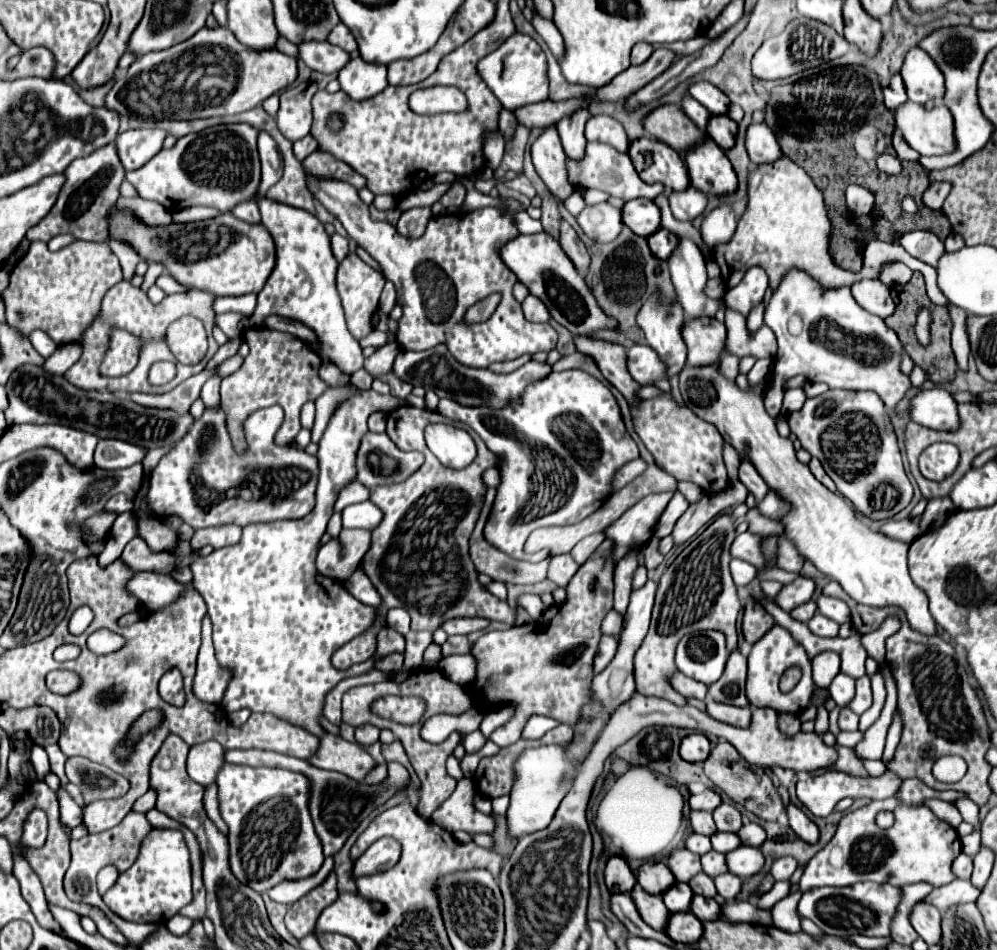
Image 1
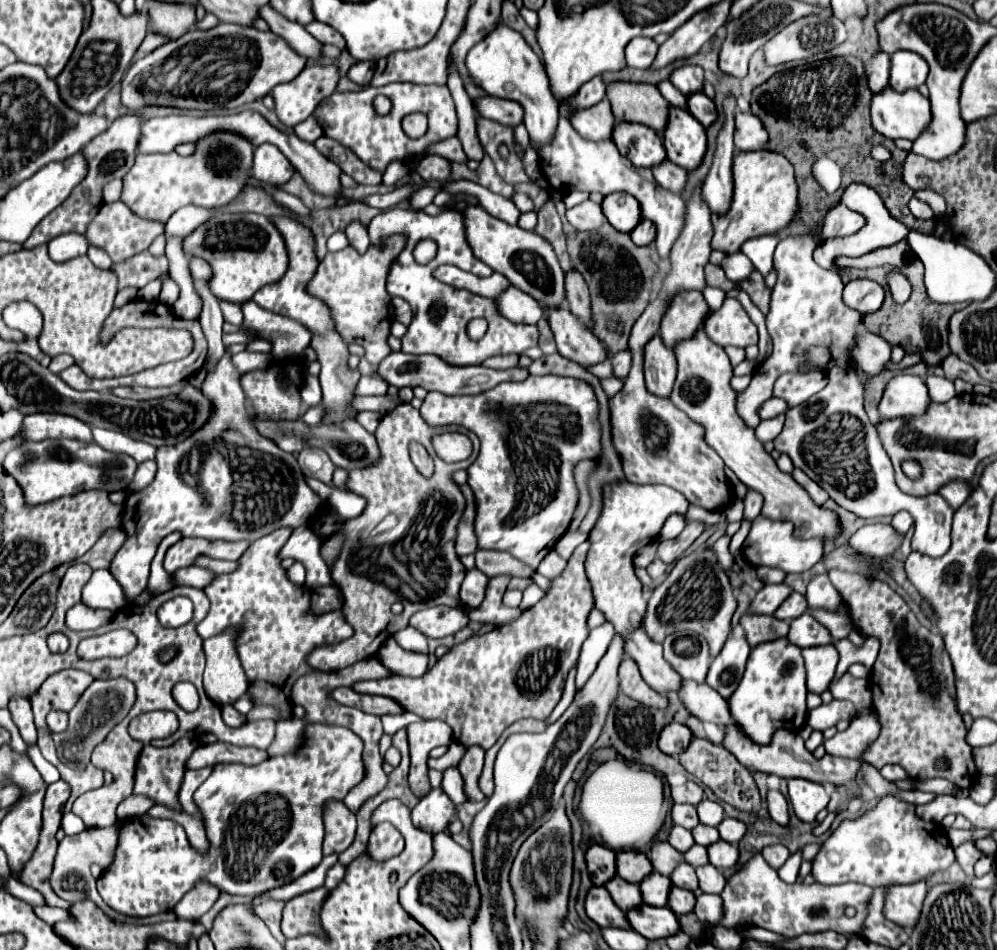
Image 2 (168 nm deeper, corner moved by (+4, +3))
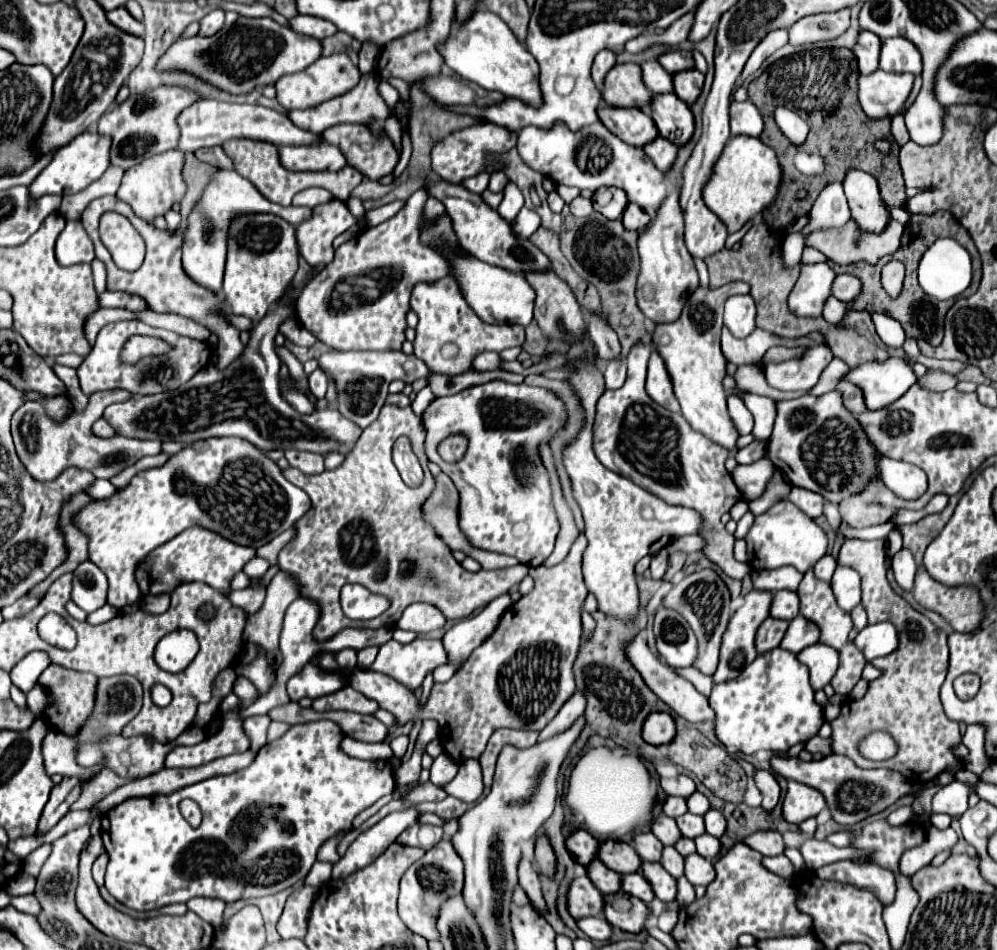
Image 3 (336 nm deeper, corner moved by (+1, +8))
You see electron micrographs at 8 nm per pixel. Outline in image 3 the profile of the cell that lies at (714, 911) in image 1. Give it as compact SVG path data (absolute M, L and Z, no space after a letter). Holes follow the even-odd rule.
M643 862L639 872L643 874L643 878L647 878L647 882L651 884L651 890L655 894L655 898L659 898L661 902L671 902L675 900L677 888L675 888L675 878L671 878L671 874L667 874L661 864L657 862Z

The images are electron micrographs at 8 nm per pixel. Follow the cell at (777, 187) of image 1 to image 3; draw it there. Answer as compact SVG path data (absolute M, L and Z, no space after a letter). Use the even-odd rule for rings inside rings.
M731 136L723 146L721 156L713 164L711 178L703 186L703 202L721 218L729 234L733 234L735 230L739 230L739 226L743 226L743 222L751 220L755 214L763 212L763 208L771 206L777 196L779 178L779 162L769 146L759 142L759 138Z

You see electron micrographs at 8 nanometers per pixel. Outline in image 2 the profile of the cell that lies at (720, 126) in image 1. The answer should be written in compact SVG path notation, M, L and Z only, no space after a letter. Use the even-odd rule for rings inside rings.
M704 93L690 95L690 97L688 97L688 111L690 111L704 127L710 127L710 125L718 119L714 101L710 101Z

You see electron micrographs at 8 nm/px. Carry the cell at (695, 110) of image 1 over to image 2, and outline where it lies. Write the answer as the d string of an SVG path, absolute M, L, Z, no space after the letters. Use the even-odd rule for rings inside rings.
M662 81L658 85L660 93L664 95L664 99L672 105L672 107L680 107L680 109L688 109L688 97L684 93L680 93L676 87L672 87L670 81Z

